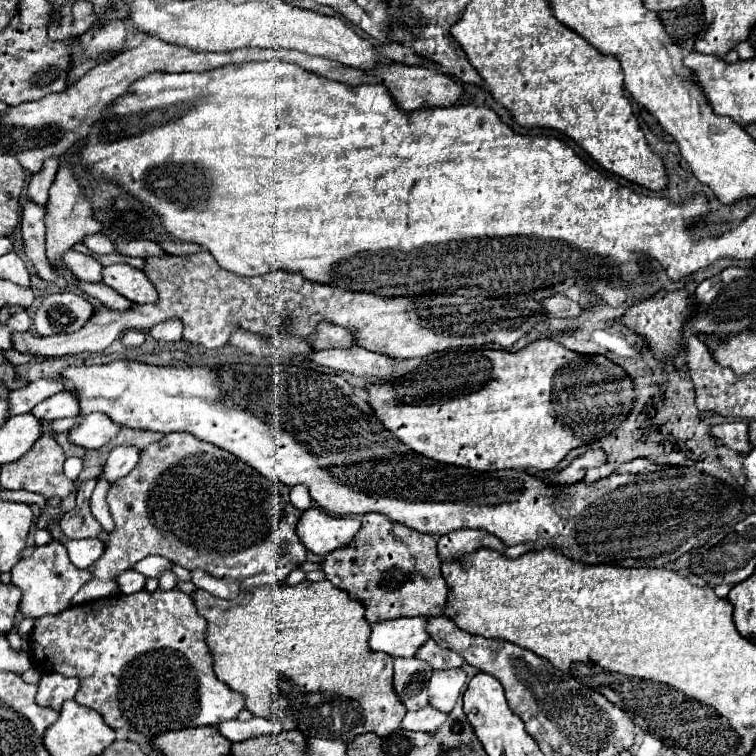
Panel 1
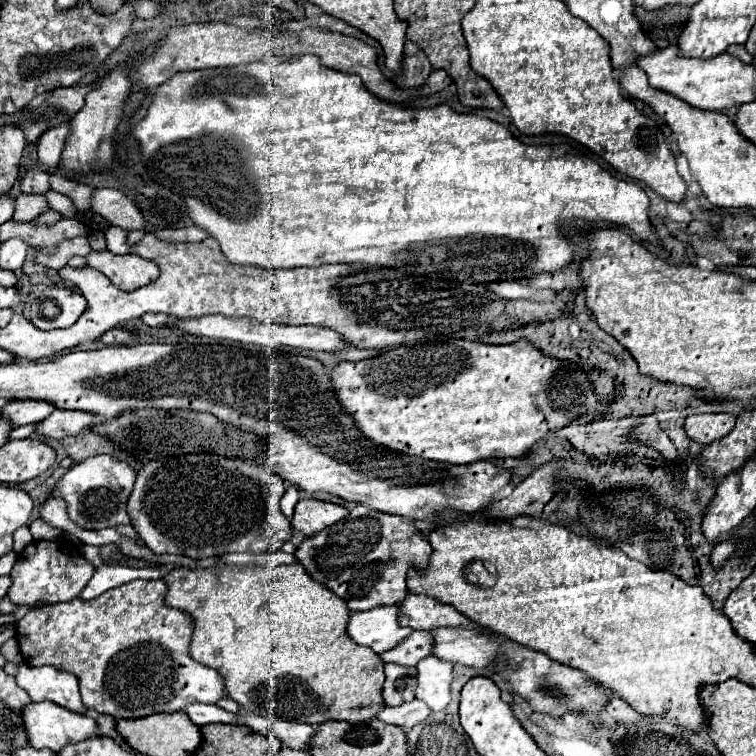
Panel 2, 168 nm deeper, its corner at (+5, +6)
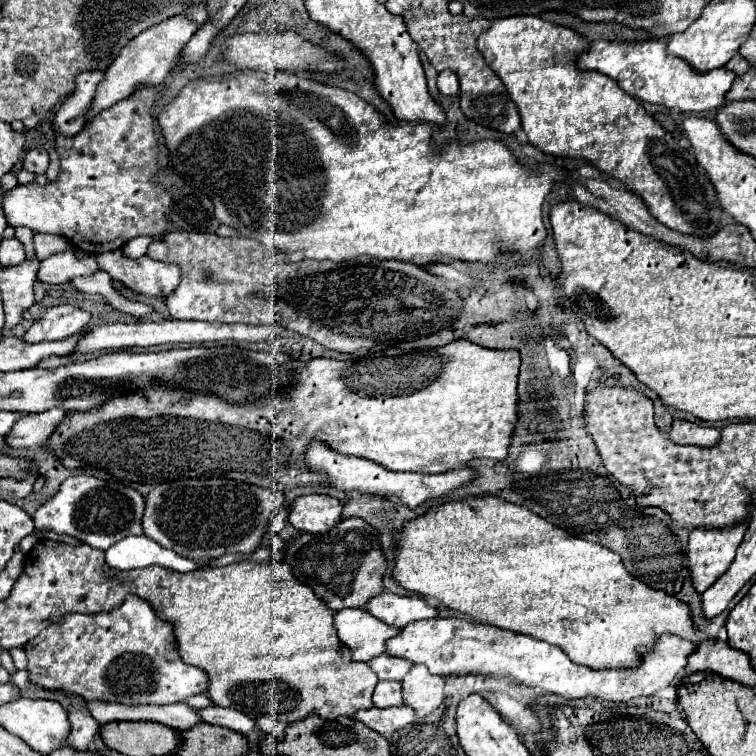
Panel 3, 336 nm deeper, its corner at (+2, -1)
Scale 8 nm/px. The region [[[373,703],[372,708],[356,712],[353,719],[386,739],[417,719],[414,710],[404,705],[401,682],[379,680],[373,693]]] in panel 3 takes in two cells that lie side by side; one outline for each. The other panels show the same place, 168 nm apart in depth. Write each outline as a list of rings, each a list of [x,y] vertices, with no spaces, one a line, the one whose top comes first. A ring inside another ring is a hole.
[[[379,680],[373,693],[373,703],[376,708],[404,705],[401,682]]]
[[[402,705],[391,708],[376,708],[376,706],[373,706],[372,708],[362,709],[356,712],[353,719],[378,732],[380,736],[390,739],[394,731],[400,731],[400,728],[415,723],[417,717],[412,708]]]

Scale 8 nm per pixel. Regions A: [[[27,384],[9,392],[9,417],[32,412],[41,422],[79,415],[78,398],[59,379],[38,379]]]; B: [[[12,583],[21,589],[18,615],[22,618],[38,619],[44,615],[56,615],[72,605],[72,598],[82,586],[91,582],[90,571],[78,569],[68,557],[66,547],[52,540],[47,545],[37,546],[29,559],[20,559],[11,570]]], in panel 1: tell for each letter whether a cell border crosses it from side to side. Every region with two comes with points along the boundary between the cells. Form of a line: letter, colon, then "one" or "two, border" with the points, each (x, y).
A: two, border (65, 388), (38, 402), (31, 411)
B: one

